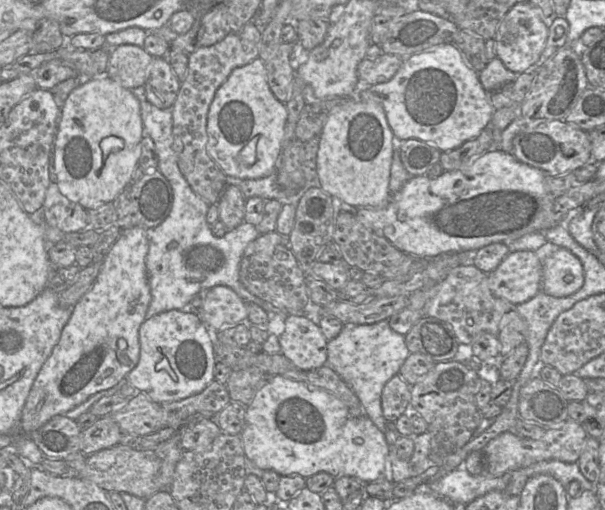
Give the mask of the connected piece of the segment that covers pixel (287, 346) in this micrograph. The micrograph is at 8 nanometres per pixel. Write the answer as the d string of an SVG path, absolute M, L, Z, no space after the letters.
M287 315L279 343L280 353L300 370L314 370L327 363L328 341L314 317Z

